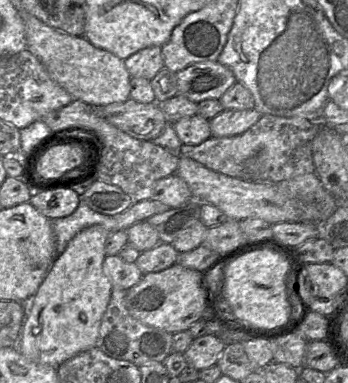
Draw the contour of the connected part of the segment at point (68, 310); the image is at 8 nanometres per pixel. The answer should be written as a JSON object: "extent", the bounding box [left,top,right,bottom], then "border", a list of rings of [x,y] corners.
{"extent":[18,198,169,367],"border":[[[151,198],[141,200],[112,216],[109,221],[78,232],[56,257],[30,301],[18,342],[22,355],[40,364],[58,367],[78,353],[95,347],[113,287],[103,270],[108,238],[117,231],[127,230],[133,224],[169,209],[168,205]]]}

